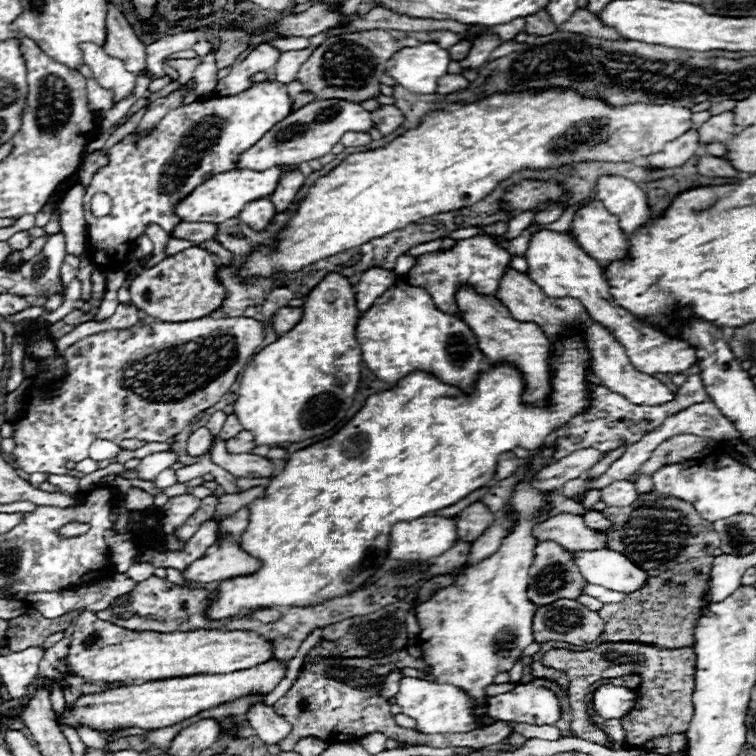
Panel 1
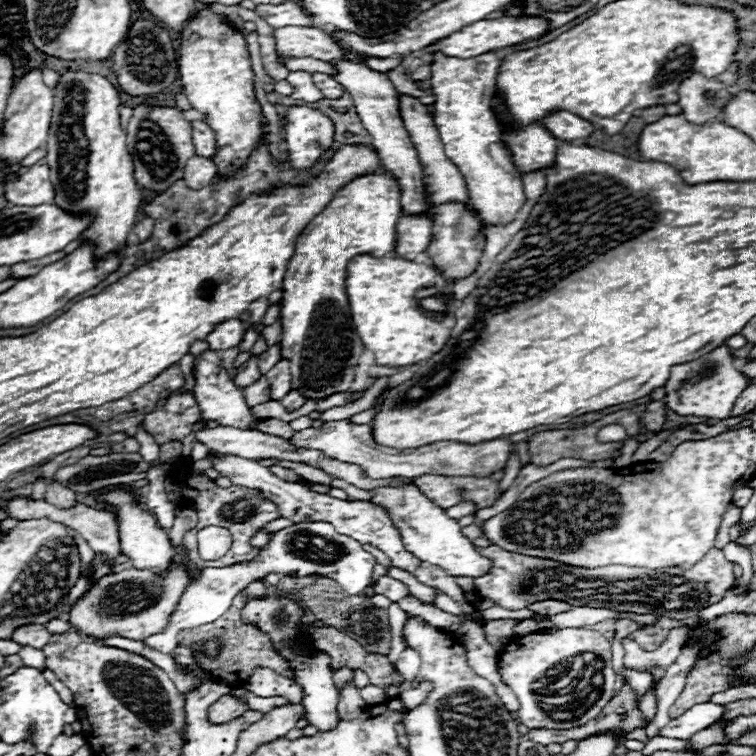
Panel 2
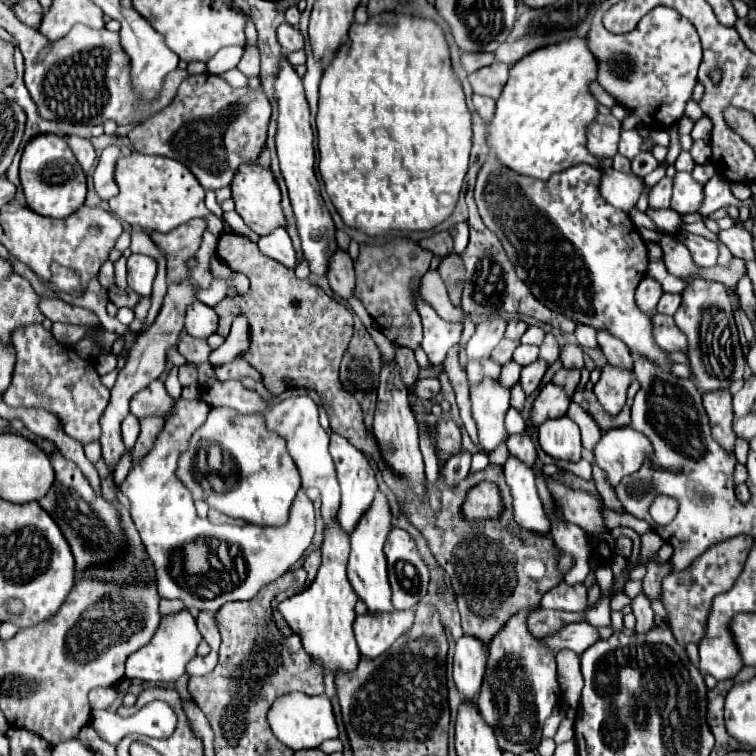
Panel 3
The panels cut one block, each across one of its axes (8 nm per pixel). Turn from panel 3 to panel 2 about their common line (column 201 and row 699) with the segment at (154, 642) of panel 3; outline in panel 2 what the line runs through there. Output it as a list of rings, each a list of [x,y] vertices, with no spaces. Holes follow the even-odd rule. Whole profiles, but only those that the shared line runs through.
[[[620,670],[620,676],[626,680],[626,684],[634,690],[636,702],[642,700],[642,696],[654,688],[654,678],[648,672],[636,672],[636,670]]]

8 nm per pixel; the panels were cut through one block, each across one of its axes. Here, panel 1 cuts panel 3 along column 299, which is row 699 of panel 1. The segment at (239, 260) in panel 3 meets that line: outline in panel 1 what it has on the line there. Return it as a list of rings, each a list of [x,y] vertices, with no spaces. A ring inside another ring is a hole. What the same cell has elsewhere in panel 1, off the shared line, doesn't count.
[[[406,648],[392,652],[390,656],[384,658],[314,658],[308,664],[304,664],[298,680],[294,686],[282,696],[276,704],[274,710],[276,714],[282,714],[290,726],[292,732],[286,736],[286,740],[278,742],[282,752],[292,752],[294,744],[300,738],[312,736],[320,740],[332,740],[332,742],[348,742],[356,740],[366,734],[380,732],[388,738],[398,738],[410,744],[428,744],[434,748],[448,748],[448,746],[472,746],[472,748],[488,748],[492,744],[498,744],[504,740],[508,734],[512,734],[512,728],[508,722],[496,722],[494,726],[488,728],[476,728],[472,732],[464,734],[420,734],[416,730],[400,728],[394,722],[394,716],[390,712],[390,702],[382,698],[380,684],[384,676],[392,668],[420,668],[428,670],[426,664],[420,658],[412,658]]]

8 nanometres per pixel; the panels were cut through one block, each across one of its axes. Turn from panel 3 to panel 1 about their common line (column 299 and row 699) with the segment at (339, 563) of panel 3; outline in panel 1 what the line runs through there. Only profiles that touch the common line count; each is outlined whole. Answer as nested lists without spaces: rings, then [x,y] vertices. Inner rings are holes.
[[[612,684],[598,688],[592,700],[596,714],[600,714],[606,720],[626,716],[634,708],[634,702],[636,702],[636,690],[632,692],[628,688],[612,686]]]

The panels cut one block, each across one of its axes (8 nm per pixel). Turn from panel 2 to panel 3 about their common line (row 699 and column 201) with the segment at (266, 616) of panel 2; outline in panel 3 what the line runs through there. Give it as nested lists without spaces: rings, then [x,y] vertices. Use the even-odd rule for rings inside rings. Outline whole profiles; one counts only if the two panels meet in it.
[[[196,300],[192,306],[186,308],[184,326],[186,326],[186,332],[194,338],[208,338],[218,328],[218,316],[212,308]]]

